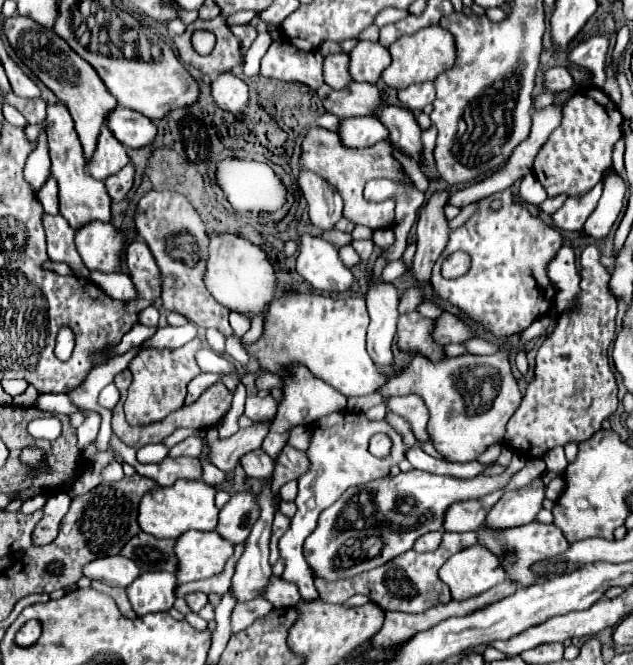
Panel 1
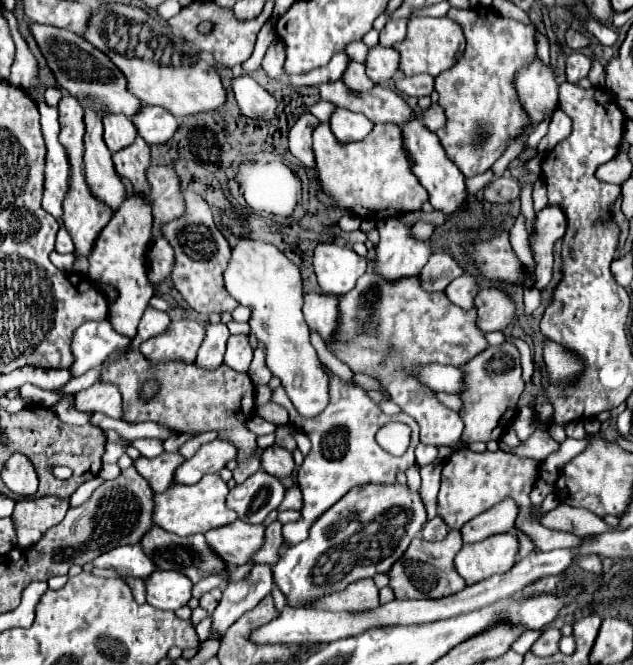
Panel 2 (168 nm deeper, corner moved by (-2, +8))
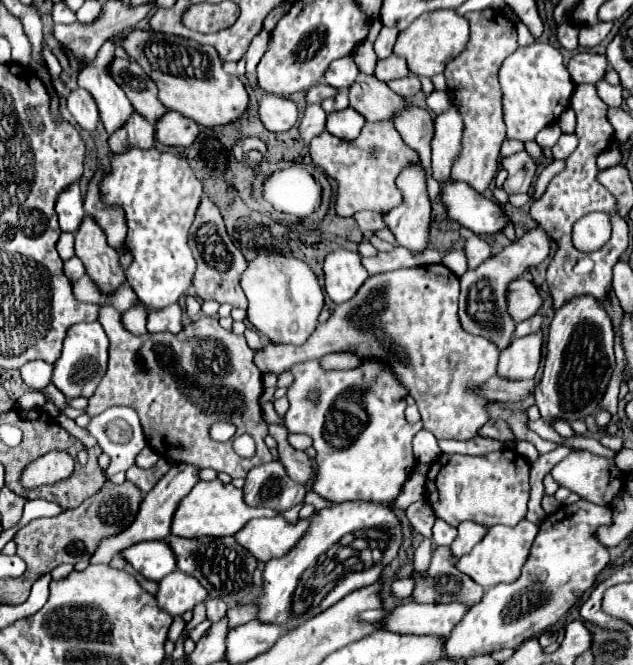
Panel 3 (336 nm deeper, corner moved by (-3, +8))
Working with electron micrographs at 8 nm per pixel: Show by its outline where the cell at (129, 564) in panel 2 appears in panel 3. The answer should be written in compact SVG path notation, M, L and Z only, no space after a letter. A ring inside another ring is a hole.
M164 539L136 543L124 549L122 555L126 557L128 563L132 563L136 571L140 571L146 579L152 579L152 581L160 581L162 577L178 571L176 557Z

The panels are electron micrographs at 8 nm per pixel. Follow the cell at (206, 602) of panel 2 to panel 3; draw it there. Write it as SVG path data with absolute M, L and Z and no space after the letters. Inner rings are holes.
M208 599L206 601L206 617L208 617L208 621L212 621L212 623L216 623L216 621L220 621L220 619L224 619L226 617L226 603L222 601L222 599Z

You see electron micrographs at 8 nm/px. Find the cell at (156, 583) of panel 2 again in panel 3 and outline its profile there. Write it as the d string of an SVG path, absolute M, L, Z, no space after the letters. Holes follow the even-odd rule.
M174 571L160 581L156 599L162 611L176 617L184 611L192 611L198 603L202 603L206 599L206 589L194 577L182 571Z

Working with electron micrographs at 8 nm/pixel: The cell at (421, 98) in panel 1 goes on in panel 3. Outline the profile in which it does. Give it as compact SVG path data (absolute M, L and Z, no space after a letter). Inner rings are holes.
M410 75L410 79L390 81L388 87L390 87L396 95L400 95L400 97L412 97L412 95L416 95L416 93L420 91L420 79L414 77L414 75Z

